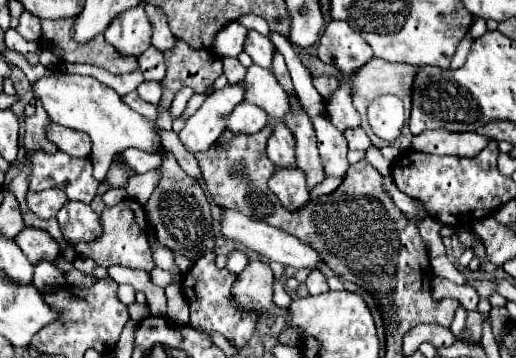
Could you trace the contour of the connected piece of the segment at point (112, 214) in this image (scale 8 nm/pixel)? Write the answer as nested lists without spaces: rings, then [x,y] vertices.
[[[122,199],[114,207],[104,207],[100,221],[102,221],[102,235],[92,243],[76,245],[76,253],[80,257],[94,259],[100,267],[106,269],[108,265],[122,265],[122,267],[144,269],[144,271],[154,269],[152,251],[148,247],[148,221],[144,217],[142,205],[136,199]]]

